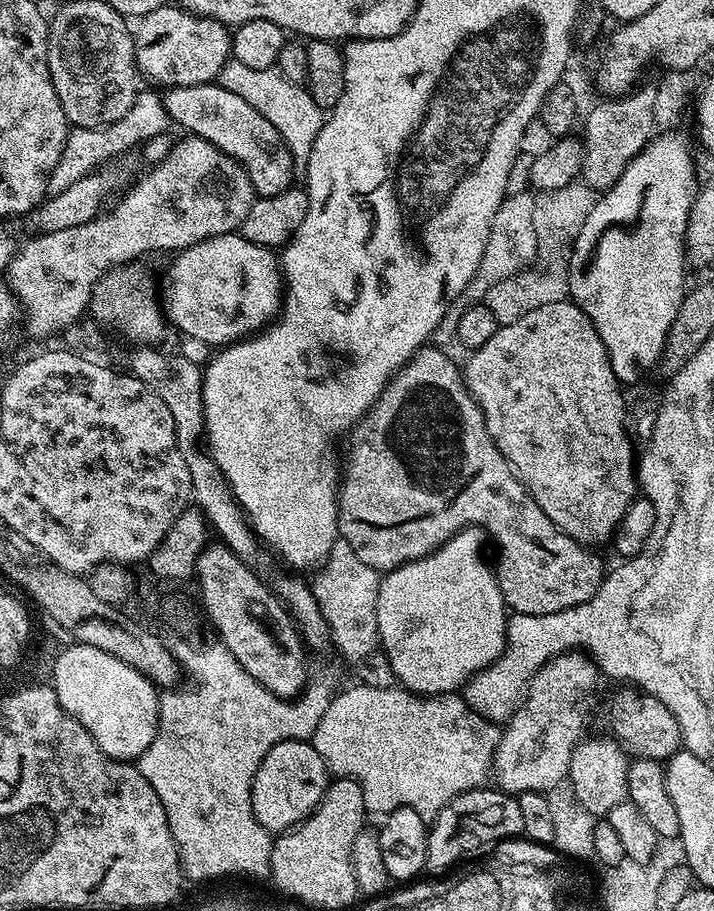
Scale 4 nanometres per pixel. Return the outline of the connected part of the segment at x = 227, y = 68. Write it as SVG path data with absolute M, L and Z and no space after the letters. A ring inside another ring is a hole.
M231 58L222 66L218 83L226 90L232 91L233 94L238 94L238 98L250 102L250 106L254 106L254 110L258 110L258 114L262 114L262 118L266 118L270 122L270 126L274 126L274 130L278 130L278 134L282 134L282 138L292 155L293 177L300 182L307 181L310 150L314 146L314 138L318 138L318 130L322 130L326 119L325 109L320 108L318 102L314 102L314 98L308 93L307 87L290 82L275 67L266 70L253 70L252 67Z

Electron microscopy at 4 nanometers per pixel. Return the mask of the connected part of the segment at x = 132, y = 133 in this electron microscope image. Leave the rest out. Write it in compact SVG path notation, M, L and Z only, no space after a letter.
M138 98L130 106L130 110L126 110L126 114L118 118L118 122L107 124L104 128L69 127L62 158L58 158L58 166L54 166L48 179L48 196L62 194L62 190L66 190L66 186L74 186L78 178L86 178L101 164L123 157L120 155L130 151L131 148L139 149L150 138L165 135L169 131L168 128L170 128L168 112L164 108L163 99L160 98L156 100Z

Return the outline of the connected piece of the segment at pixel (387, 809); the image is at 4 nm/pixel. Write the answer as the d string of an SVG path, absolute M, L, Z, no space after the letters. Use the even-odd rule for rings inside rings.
M356 684L353 688L346 689L345 692L337 691L333 695L330 706L326 706L326 714L322 714L322 722L318 722L318 730L314 730L310 743L314 746L314 750L318 750L318 754L324 759L324 765L328 767L328 771L333 777L358 782L358 786L362 790L365 809L369 813L380 812L379 814L387 814L393 812L395 808L409 808L410 810L418 810L418 814L425 822L431 822L436 819L438 813L455 796L468 791L470 788L485 787L489 783L492 771L492 759L500 741L501 731L501 725L475 712L464 701L463 695L460 694L425 698L416 695L414 692L409 692L407 688L399 686L379 688L376 684Z

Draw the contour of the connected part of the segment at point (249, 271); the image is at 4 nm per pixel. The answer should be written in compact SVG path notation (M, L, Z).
M237 233L222 234L218 238L206 238L206 242L198 242L189 248L183 248L182 251L175 253L171 257L172 265L168 268L168 273L162 280L162 307L167 323L172 324L180 332L185 332L192 340L197 340L200 344L216 344L215 346L227 346L235 344L237 340L243 340L265 328L276 319L282 303L282 273L278 263L278 256L271 248L263 248L254 242Z

